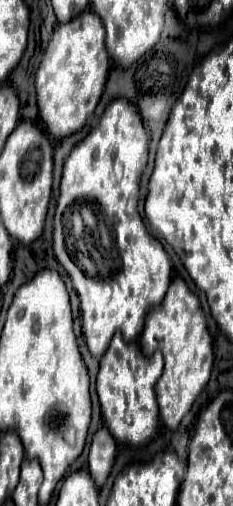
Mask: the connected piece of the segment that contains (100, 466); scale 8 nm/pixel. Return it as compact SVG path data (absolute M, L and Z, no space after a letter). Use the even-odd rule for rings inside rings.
M102 427L96 431L88 455L88 473L98 487L106 483L114 465L114 457L116 457L116 439L110 435L106 427Z

